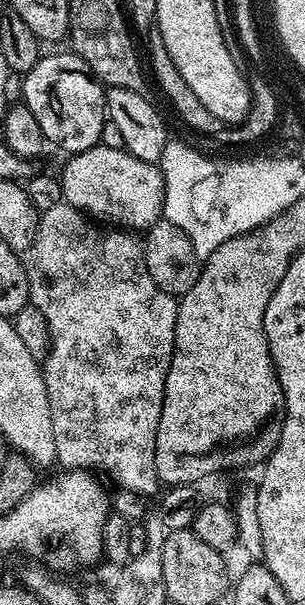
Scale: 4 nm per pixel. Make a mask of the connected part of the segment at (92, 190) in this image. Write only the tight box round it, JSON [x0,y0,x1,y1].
[61,146,163,230]

